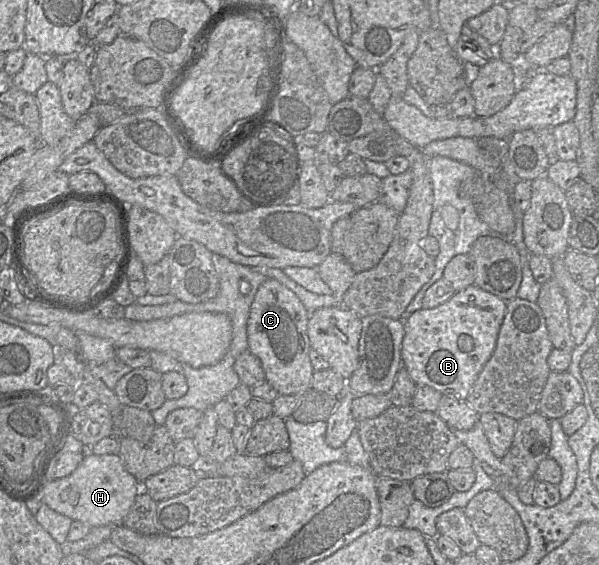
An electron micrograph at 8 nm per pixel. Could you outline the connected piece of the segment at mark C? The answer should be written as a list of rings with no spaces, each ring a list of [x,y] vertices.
[[[273,278],[258,288],[247,322],[248,350],[262,364],[266,381],[279,395],[303,394],[312,389],[314,369],[310,360],[309,311],[299,297]]]

